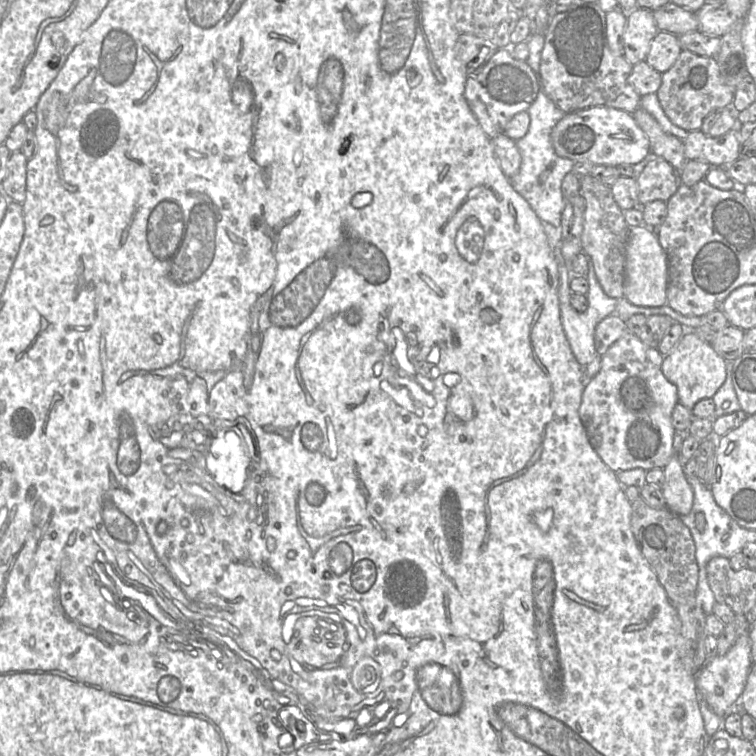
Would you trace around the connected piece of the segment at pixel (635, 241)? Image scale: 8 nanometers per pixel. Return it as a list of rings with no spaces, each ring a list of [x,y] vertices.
[[[643,227],[631,228],[626,250],[624,297],[635,306],[661,307],[667,304],[667,282],[667,258],[657,236]]]

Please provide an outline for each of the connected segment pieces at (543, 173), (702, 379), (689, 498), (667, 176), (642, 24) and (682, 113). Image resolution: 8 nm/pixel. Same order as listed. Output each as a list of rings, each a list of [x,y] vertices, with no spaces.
[[[531,34],[526,41],[529,49],[526,62],[536,74],[539,91],[536,99],[527,109],[530,117],[528,131],[525,136],[516,141],[522,158],[520,169],[509,179],[513,188],[529,203],[542,225],[549,223],[554,227],[561,227],[562,211],[566,203],[561,191],[561,184],[565,175],[572,173],[574,161],[557,155],[552,145],[551,131],[566,113],[559,109],[542,89],[540,62],[545,34]]]
[[[686,329],[674,349],[664,355],[662,373],[677,387],[678,402],[692,410],[697,402],[712,398],[725,381],[725,360],[719,356],[711,344],[701,340],[695,329]]]
[[[679,453],[673,455],[663,472],[664,483],[661,490],[666,507],[678,516],[689,514],[694,501],[694,493],[686,480]]]
[[[654,157],[636,179],[640,207],[661,200],[667,202],[681,185],[679,170],[665,159]]]
[[[636,7],[628,12],[623,32],[623,56],[626,60],[632,65],[645,61],[659,31],[653,11]]]
[[[682,49],[672,67],[662,73],[661,85],[656,94],[670,121],[692,132],[701,129],[703,120],[712,111],[731,107],[735,90],[723,82],[714,57],[700,56]]]

